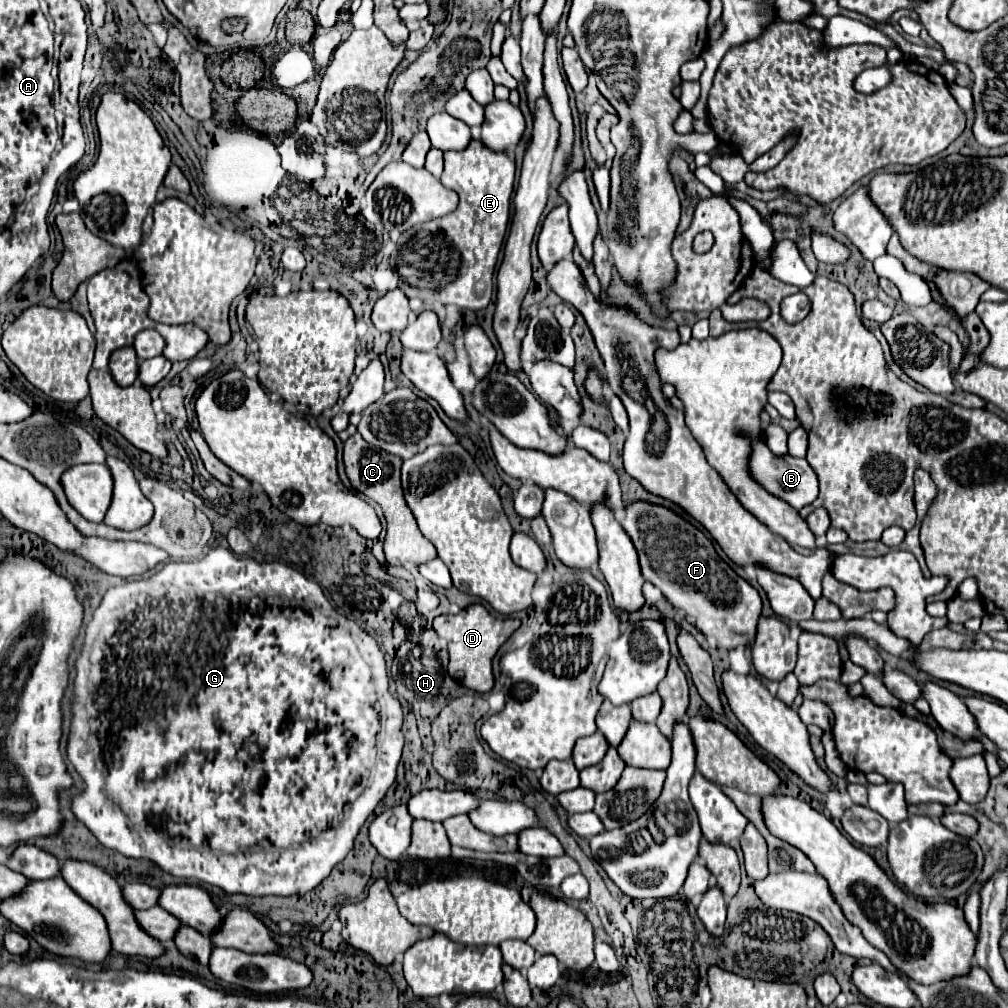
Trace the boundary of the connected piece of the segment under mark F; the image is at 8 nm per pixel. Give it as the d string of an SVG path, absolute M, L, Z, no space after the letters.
M634 500L620 512L620 524L630 534L640 556L642 576L658 586L674 608L694 616L698 628L722 648L746 646L756 634L760 618L760 594L730 564L718 556L714 540L666 506Z

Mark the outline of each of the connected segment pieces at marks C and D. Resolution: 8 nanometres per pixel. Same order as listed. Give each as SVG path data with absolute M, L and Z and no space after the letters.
M354 434L344 442L344 468L346 468L346 476L352 484L352 488L356 488L364 496L372 498L384 510L384 516L386 516L384 554L386 554L388 564L398 566L398 564L412 562L412 564L420 566L420 564L436 558L436 548L430 540L424 538L424 534L420 532L420 528L416 524L414 514L410 512L410 508L404 500L404 492L400 486L400 466L402 466L400 458L390 456L384 450L370 446L360 434Z
M472 604L458 614L438 616L434 620L434 630L438 636L448 640L450 664L448 672L452 678L462 680L464 686L476 692L490 692L494 686L492 674L492 658L496 656L498 648L512 636L512 632L520 626L520 620L514 618L494 618L482 604Z

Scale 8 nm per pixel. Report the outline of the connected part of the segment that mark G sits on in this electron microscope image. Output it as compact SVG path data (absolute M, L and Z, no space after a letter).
M212 548L204 558L194 562L170 560L148 580L132 580L104 594L100 606L92 614L82 653L76 661L72 714L68 760L86 784L86 788L70 800L74 816L102 846L128 858L146 858L170 876L196 878L218 886L226 894L304 896L314 890L332 868L348 856L354 848L358 830L396 782L396 768L404 748L402 706L390 694L390 676L376 638L354 620L338 614L320 584L306 578L304 572L284 562L236 558L236 554L226 548Z

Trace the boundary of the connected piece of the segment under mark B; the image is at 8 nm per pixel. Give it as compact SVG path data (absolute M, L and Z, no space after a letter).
M756 434L752 436L750 440L750 446L752 446L752 452L750 452L750 458L748 458L748 470L752 474L752 478L762 486L766 488L772 496L788 502L792 508L800 510L804 508L806 504L812 504L818 496L818 476L814 474L812 466L806 462L806 458L794 458L790 454L786 456L776 456L764 442L764 436L762 434Z

